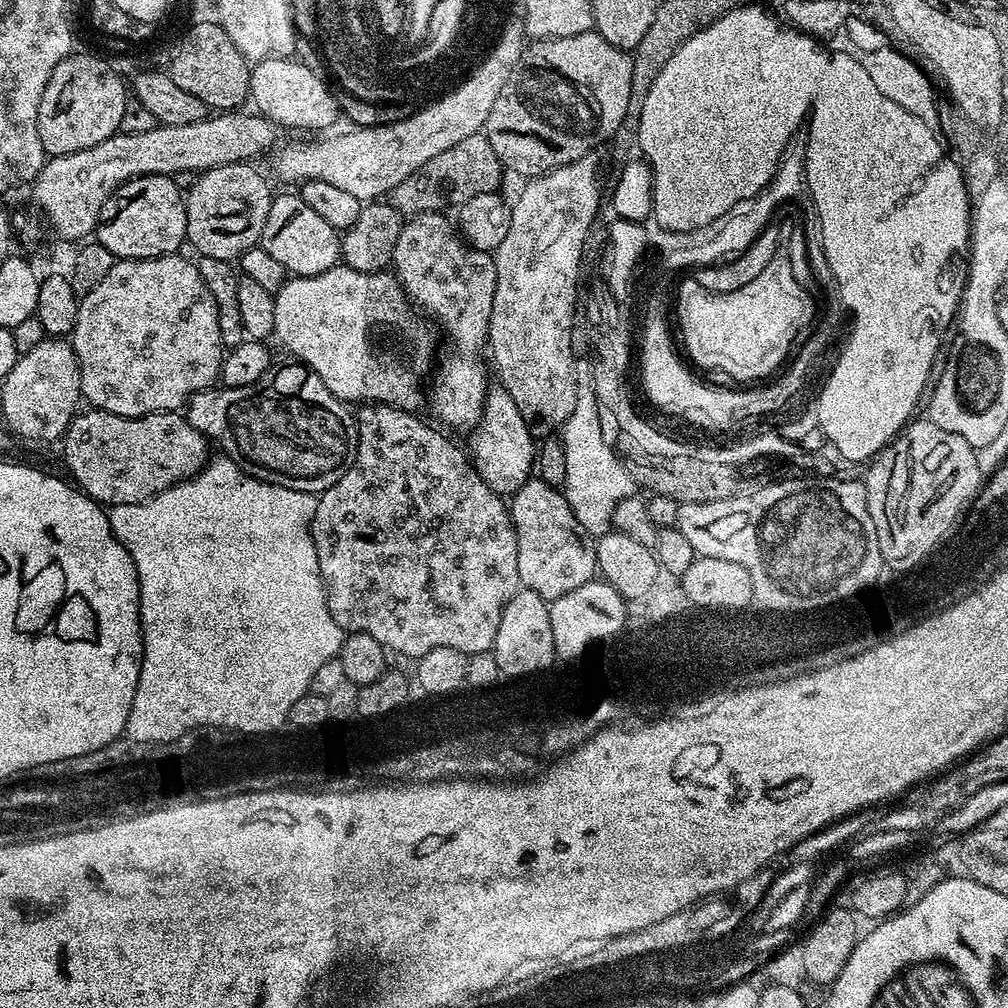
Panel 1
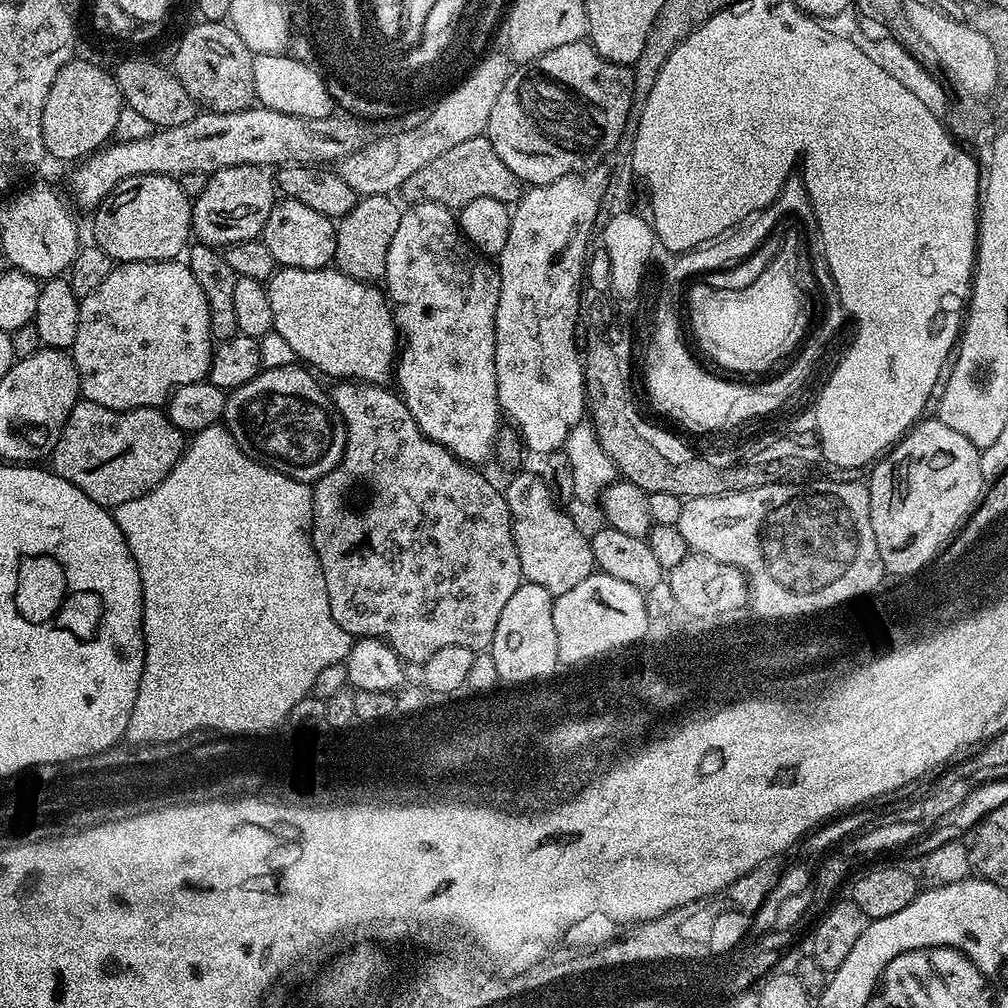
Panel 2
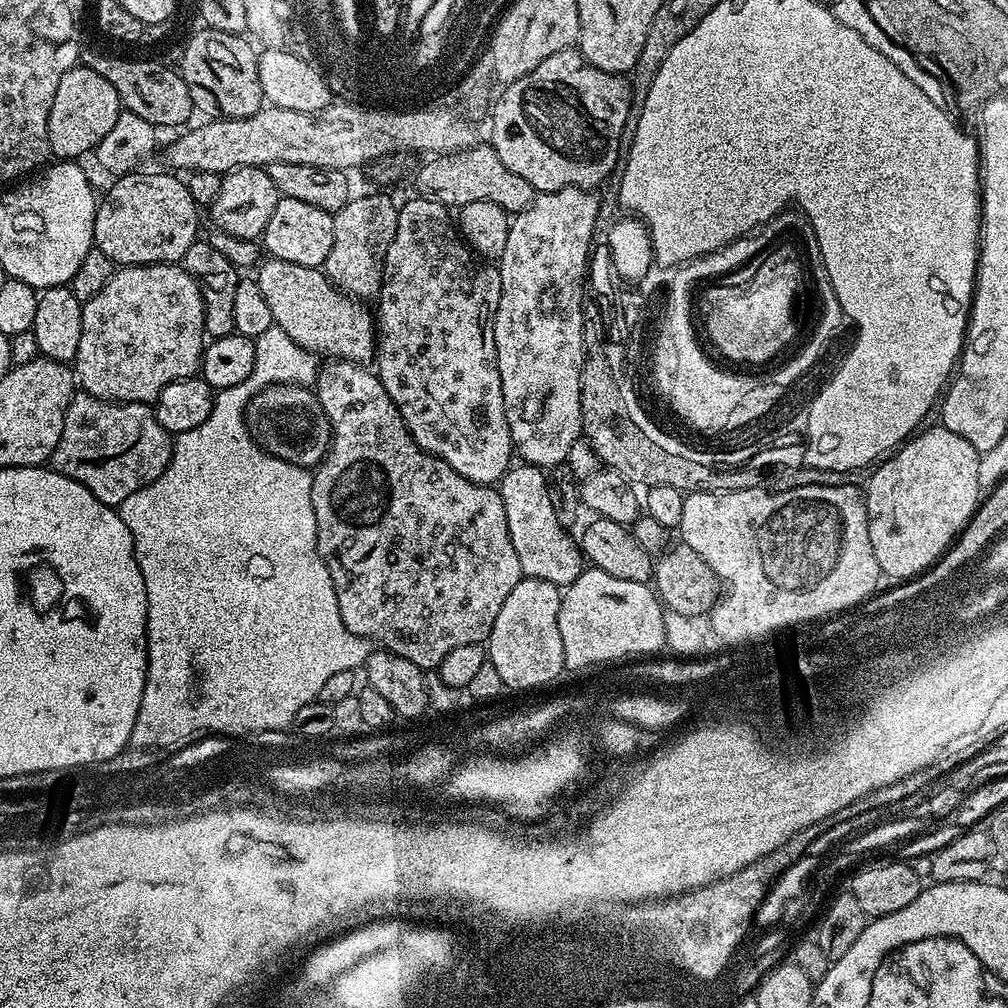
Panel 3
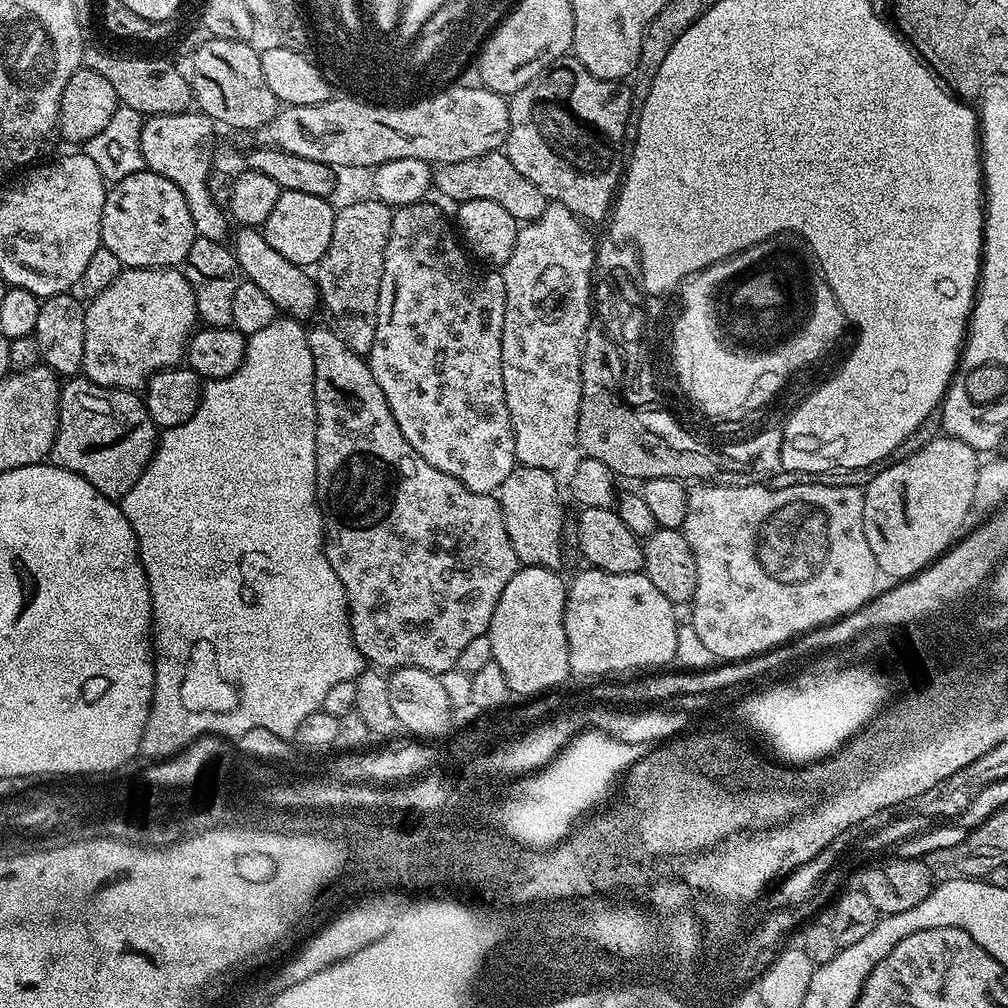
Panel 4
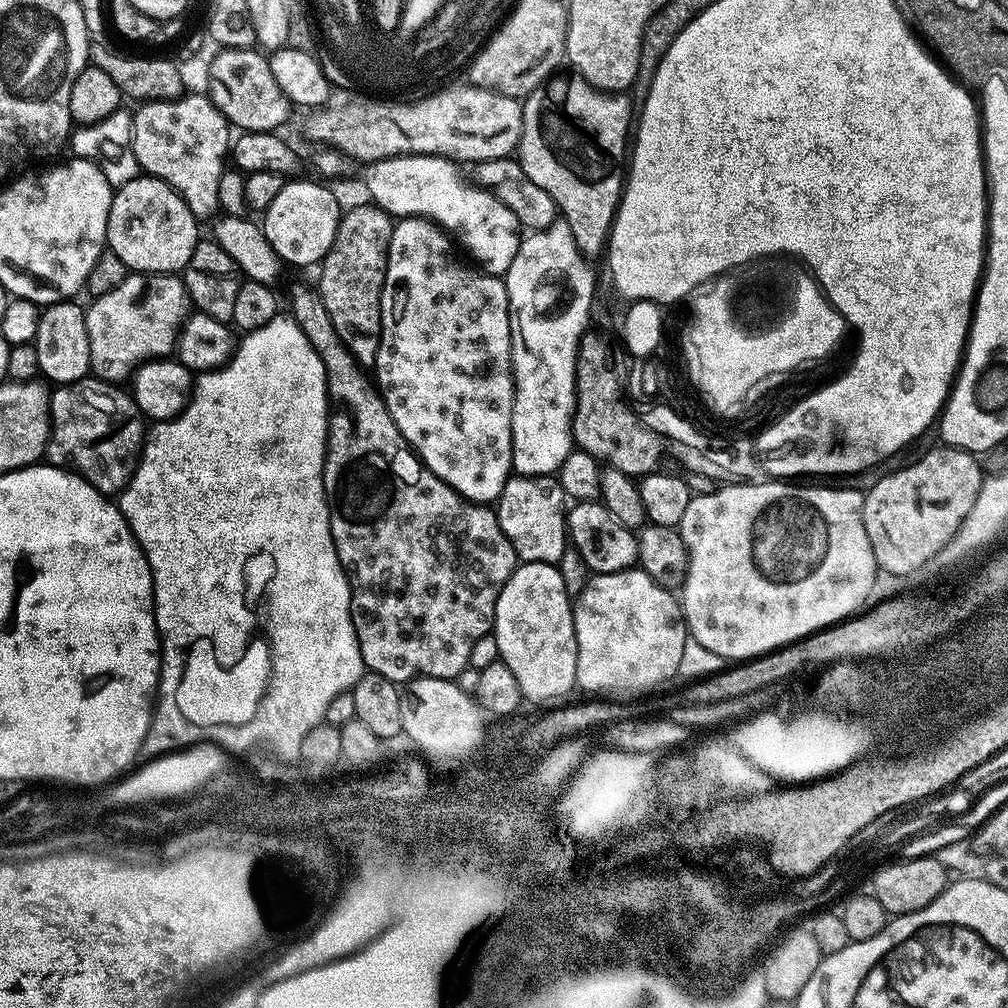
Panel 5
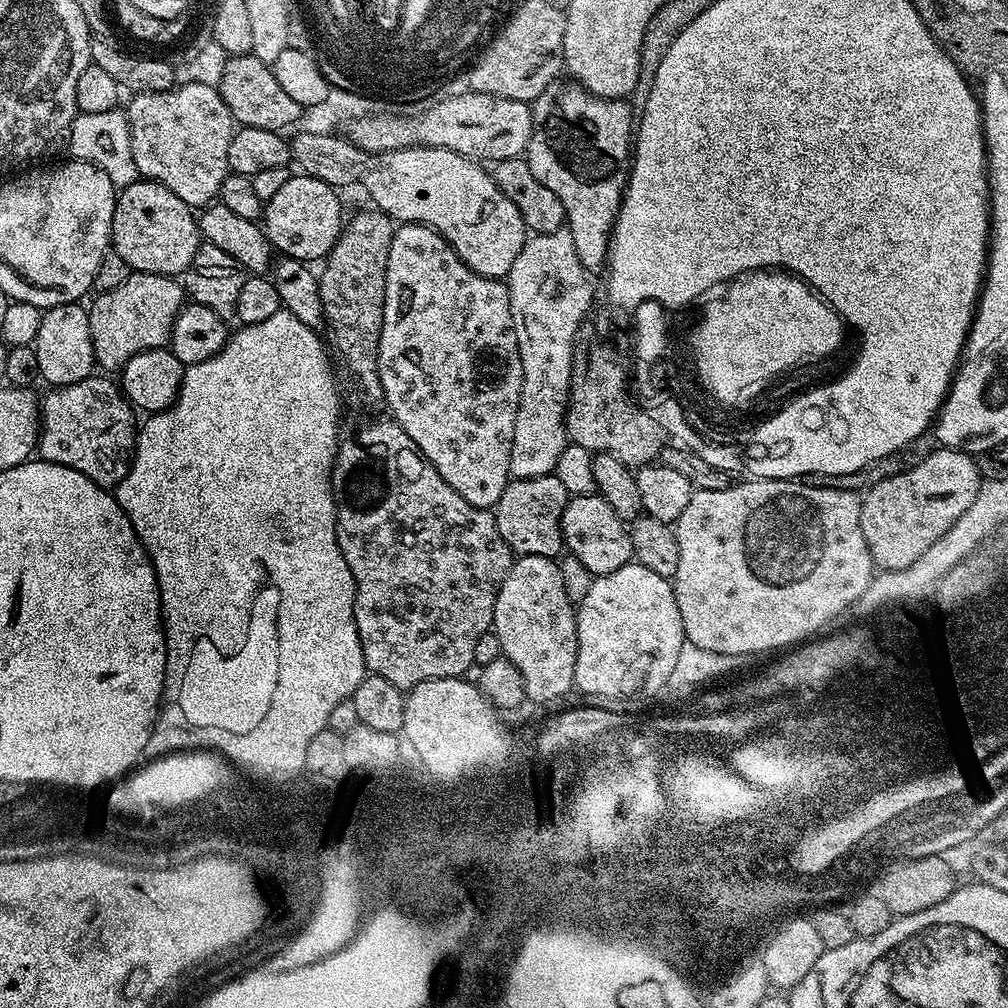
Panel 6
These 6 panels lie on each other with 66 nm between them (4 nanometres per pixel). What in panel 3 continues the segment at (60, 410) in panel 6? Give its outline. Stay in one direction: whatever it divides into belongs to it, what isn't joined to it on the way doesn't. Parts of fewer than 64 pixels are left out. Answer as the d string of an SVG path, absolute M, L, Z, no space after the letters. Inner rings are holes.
M80 390L68 403L62 438L58 438L50 464L66 478L84 484L98 502L118 506L134 490L142 490L166 470L173 443L173 437L158 422L152 404L98 400Z

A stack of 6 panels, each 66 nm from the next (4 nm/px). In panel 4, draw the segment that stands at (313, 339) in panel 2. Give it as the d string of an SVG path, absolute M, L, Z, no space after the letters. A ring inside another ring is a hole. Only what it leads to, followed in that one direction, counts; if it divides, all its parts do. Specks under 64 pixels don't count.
M244 226L239 231L236 244L234 243L234 251L236 261L240 263L241 273L250 282L254 282L254 286L262 286L270 302L274 302L281 313L292 318L301 318L300 316L310 315L315 310L316 304L318 308L321 299L315 279L309 273L307 276L304 273L307 271L301 265L282 258L282 254L278 254L278 250L274 250L274 246L266 242L263 231L259 227Z

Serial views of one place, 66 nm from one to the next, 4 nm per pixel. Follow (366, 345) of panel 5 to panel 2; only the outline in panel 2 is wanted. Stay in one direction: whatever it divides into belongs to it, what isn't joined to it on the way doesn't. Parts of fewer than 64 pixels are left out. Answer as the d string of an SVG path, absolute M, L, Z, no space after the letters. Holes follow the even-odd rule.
M391 195L387 196L360 196L357 199L354 210L346 214L336 224L336 255L334 257L335 267L341 272L345 272L350 278L365 282L383 281L386 270L386 253L390 251L390 241L394 239L394 234L398 230L398 222L402 211L401 205L396 205L392 201Z

